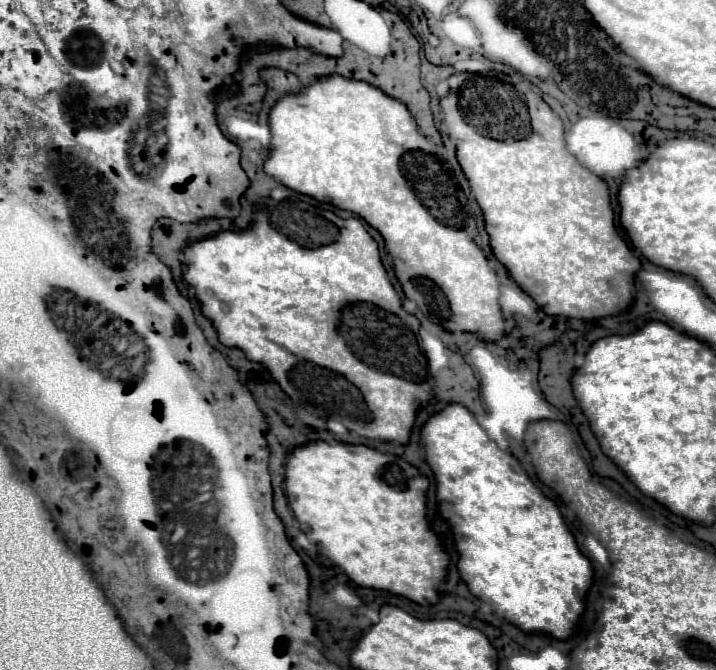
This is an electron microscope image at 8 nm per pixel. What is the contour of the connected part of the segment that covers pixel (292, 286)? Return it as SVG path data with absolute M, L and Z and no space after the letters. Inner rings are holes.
M272 198L260 202L258 216L252 222L248 230L242 232L220 232L214 238L206 238L202 242L194 242L186 248L186 258L190 260L190 266L184 272L184 280L196 288L196 296L202 304L202 314L214 322L214 328L218 332L218 338L224 346L236 346L244 350L248 360L264 362L270 374L276 378L280 388L300 406L304 406L310 414L324 418L324 420L336 420L344 424L350 432L356 432L362 438L378 438L386 442L398 442L408 444L410 430L414 428L416 414L422 402L436 402L434 386L428 382L428 362L418 346L418 330L420 322L414 314L406 312L402 308L402 300L396 294L394 286L388 280L386 268L380 260L380 250L376 240L366 232L362 222L358 218L342 220L338 216L320 216L320 210L312 210L314 206L304 204L302 200L282 200L276 202Z

